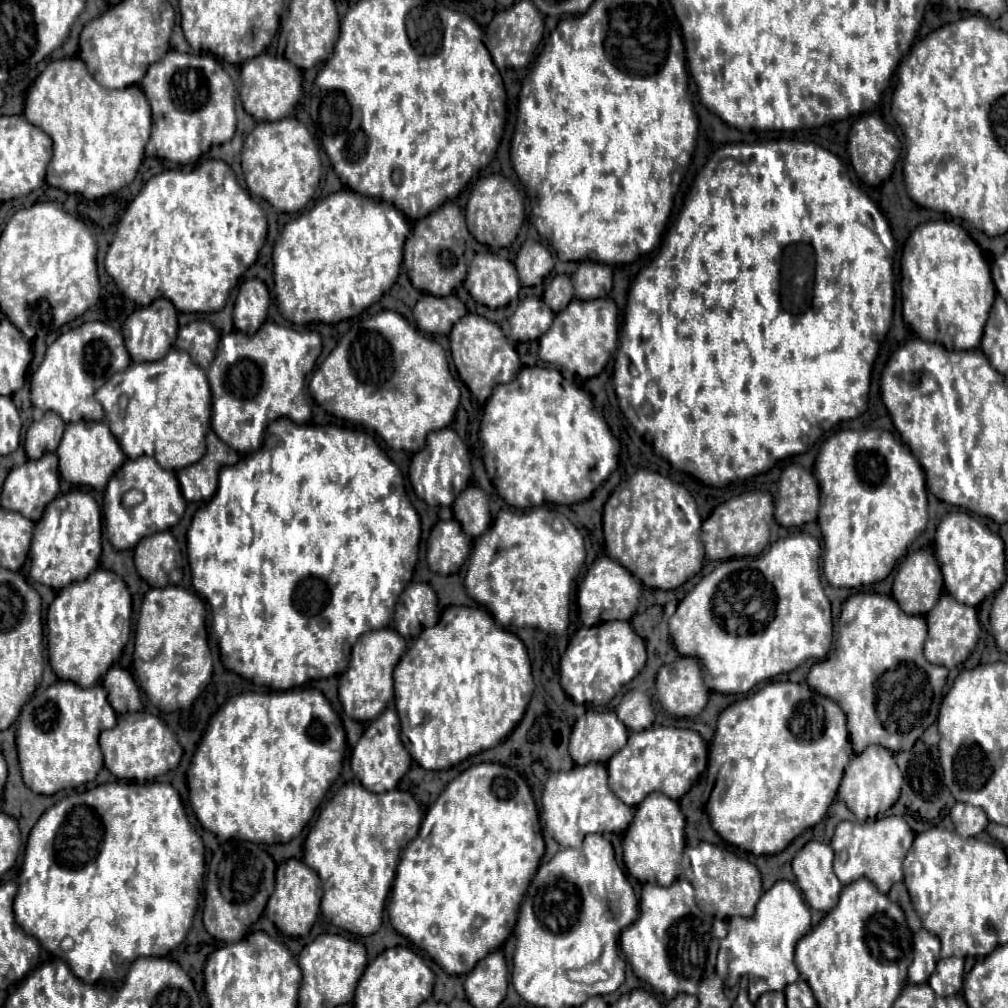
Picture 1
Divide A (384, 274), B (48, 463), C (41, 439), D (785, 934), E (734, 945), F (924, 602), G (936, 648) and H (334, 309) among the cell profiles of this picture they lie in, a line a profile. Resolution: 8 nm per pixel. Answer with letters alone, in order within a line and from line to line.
A H
B
C
D E
F
G

